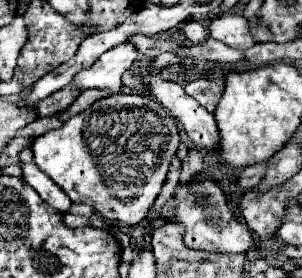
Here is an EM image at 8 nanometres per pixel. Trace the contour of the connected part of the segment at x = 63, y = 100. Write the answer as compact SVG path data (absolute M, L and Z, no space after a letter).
M63 88L61 92L55 92L53 96L47 96L45 100L41 100L35 106L35 112L37 112L37 116L53 116L53 114L69 108L75 98L77 96L69 96L69 92L65 92L65 88Z

